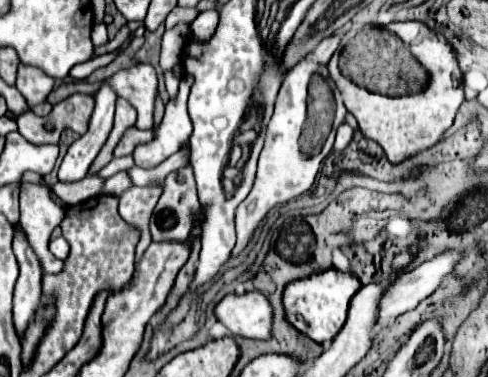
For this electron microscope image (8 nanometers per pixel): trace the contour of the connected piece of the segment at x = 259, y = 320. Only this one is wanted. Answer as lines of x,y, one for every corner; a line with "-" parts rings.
259,291
227,295
215,307
215,315
233,337
247,337
259,341
271,339
273,307

